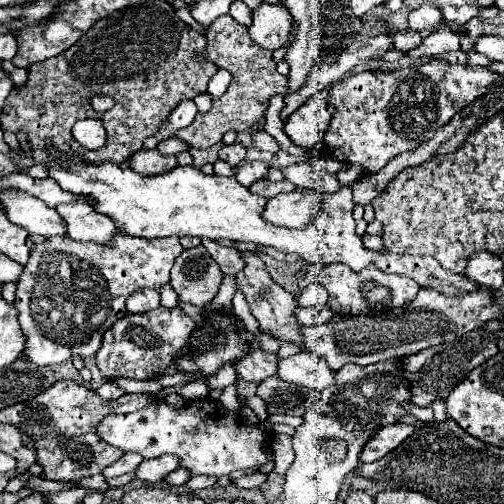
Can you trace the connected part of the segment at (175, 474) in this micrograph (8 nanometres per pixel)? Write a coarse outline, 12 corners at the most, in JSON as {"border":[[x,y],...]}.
{"border":[[185,468],[169,472],[163,480],[181,486],[189,480]]}

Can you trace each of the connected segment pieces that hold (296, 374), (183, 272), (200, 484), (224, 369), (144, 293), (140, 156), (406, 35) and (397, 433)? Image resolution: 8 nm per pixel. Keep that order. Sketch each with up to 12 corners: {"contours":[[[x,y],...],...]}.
{"contours":[[[307,350],[279,360],[277,376],[319,392],[335,384],[321,356]],[[207,248],[183,250],[169,284],[181,302],[203,308],[223,274]],[[199,475],[185,486],[190,491],[213,486],[217,478]],[[235,364],[223,365],[206,379],[209,390],[225,388],[237,381]],[[153,288],[133,292],[125,304],[131,314],[145,314],[159,306]],[[139,150],[129,160],[135,172],[157,176],[177,168],[175,156]],[[395,30],[391,40],[397,50],[417,48],[423,38],[415,30]],[[413,424],[381,428],[365,444],[361,462],[375,462],[395,450]]]}

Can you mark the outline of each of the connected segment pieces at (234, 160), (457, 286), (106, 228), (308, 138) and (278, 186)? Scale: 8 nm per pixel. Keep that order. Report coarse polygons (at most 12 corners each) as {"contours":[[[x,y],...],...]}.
{"contours":[[[229,144],[219,150],[219,158],[229,166],[237,166],[247,148]],[[383,252],[379,270],[403,274],[445,296],[481,290],[431,256]],[[83,202],[59,204],[73,240],[111,246],[123,234]],[[321,94],[311,96],[285,122],[293,144],[319,144],[331,112]],[[257,180],[249,186],[253,194],[273,198],[281,192],[293,192],[297,186],[289,180]]]}

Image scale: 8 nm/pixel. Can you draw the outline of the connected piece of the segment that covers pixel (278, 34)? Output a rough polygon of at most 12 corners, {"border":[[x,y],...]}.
{"border":[[261,2],[249,36],[277,50],[287,42],[291,14],[281,4]]}

